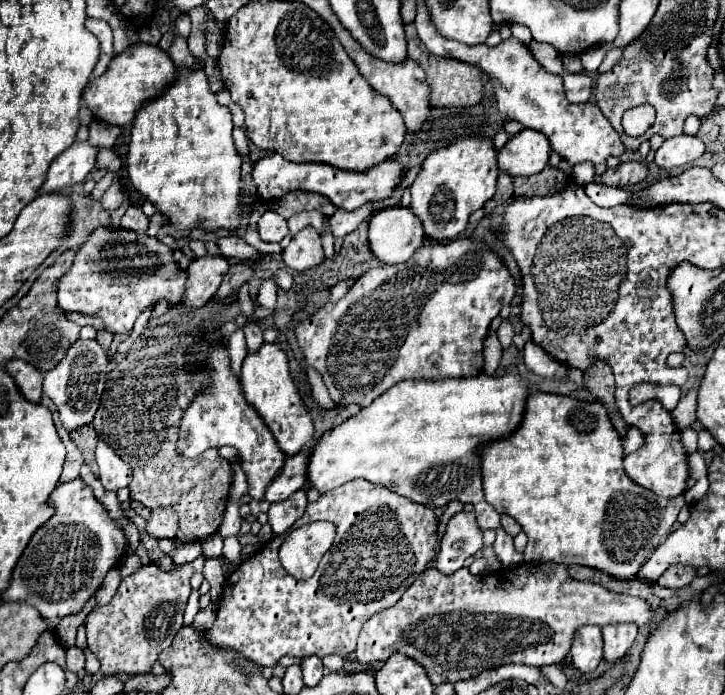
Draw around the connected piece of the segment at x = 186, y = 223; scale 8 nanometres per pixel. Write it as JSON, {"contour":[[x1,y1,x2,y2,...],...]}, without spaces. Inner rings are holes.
{"contour":[[181,69,175,83,157,99,149,101,137,111,131,129,131,143,127,153,127,171,135,189,155,205,157,213,169,219,169,225,181,231,201,227,207,233,219,229,237,231,241,227,241,157,235,149,231,113,217,103,203,69]]}

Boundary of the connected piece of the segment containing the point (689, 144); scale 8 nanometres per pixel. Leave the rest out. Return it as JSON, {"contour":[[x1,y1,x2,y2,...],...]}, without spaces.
{"contour":[[693,135,671,137,671,139,665,139,663,145,659,147,655,155,655,163,663,169,673,169,673,167,693,163,703,155,703,151,705,151,705,145,699,137,693,137]]}

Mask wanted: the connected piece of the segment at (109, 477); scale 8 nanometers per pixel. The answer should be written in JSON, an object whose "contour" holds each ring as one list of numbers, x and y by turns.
{"contour":[[99,441,95,449,97,465,99,465,99,479,107,491,119,491,129,485,131,481,131,467,123,463,123,459,105,443]]}

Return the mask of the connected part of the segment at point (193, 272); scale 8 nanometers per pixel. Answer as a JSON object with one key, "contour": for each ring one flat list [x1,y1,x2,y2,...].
{"contour":[[205,255,195,259,187,267,187,283,185,283,185,293,181,297,181,305,189,311,203,307,215,295,227,271,229,271,229,261,225,257]]}

